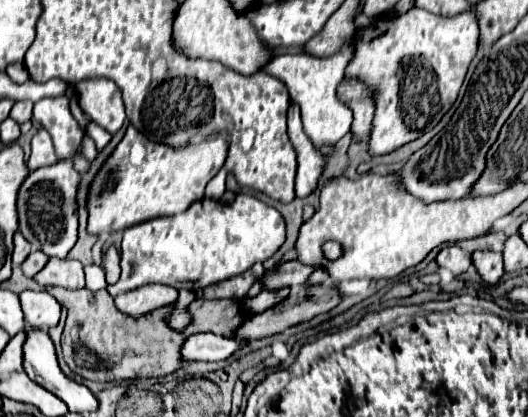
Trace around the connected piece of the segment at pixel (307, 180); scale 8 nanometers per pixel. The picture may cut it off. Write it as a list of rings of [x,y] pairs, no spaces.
[[[290,101],[290,109],[288,109],[288,135],[290,135],[290,143],[298,153],[296,197],[306,197],[316,189],[316,183],[324,167],[324,159],[320,151],[312,145],[308,135],[304,133],[300,119],[300,105],[296,105],[294,101]]]

